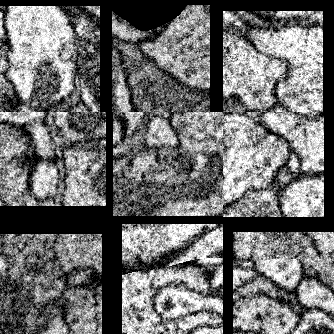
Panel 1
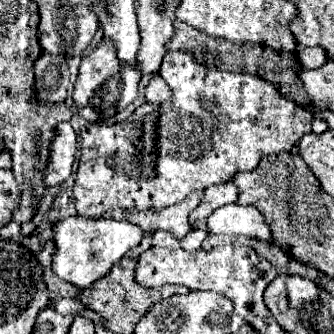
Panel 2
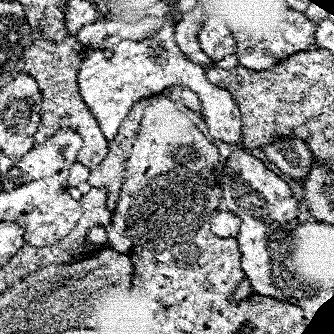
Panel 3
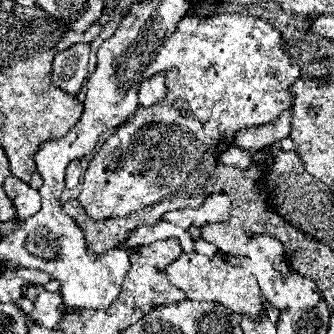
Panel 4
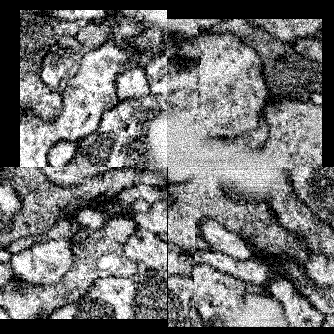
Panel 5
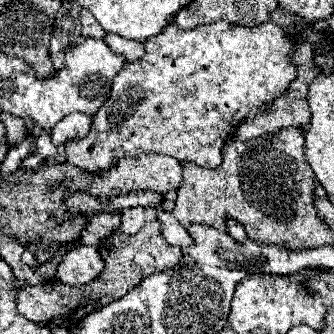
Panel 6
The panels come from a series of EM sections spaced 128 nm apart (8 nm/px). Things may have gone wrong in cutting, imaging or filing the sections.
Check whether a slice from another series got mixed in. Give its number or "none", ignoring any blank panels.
none

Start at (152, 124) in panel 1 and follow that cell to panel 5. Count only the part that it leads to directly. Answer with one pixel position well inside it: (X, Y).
(134, 83)

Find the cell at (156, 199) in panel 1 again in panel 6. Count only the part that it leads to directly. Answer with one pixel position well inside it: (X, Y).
(185, 98)

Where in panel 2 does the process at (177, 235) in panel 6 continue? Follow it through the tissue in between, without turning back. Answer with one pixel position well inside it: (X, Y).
(236, 271)

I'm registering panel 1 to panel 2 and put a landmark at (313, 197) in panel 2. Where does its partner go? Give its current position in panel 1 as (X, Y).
(308, 248)

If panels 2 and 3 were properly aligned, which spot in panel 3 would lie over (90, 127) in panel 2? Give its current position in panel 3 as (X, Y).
(218, 150)

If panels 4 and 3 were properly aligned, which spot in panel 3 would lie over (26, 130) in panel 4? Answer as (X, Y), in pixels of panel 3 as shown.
(267, 95)

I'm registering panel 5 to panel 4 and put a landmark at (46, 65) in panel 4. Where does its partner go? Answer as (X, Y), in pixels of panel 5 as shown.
(32, 63)

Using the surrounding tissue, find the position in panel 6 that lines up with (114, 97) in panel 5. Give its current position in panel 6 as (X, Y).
(121, 77)

